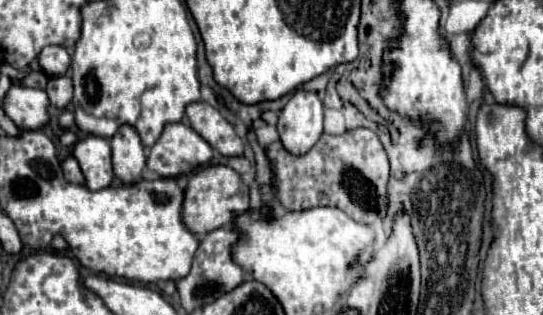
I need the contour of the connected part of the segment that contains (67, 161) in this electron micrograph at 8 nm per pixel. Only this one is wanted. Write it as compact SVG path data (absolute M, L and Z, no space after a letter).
M66 156L66 158L62 160L62 172L64 172L64 178L66 178L68 182L84 184L84 176L82 176L80 166L78 166L78 162L76 162L74 156Z

